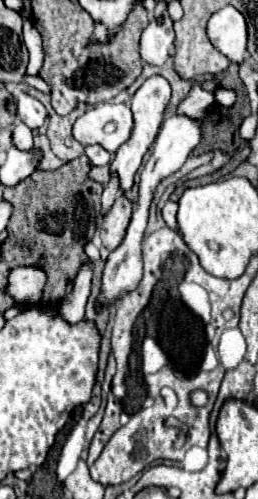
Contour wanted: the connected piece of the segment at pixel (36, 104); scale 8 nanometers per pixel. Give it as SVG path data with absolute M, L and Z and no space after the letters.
M19 92L17 94L17 118L23 124L27 124L31 130L35 130L43 126L47 118L47 110L37 98L29 96L27 92Z

